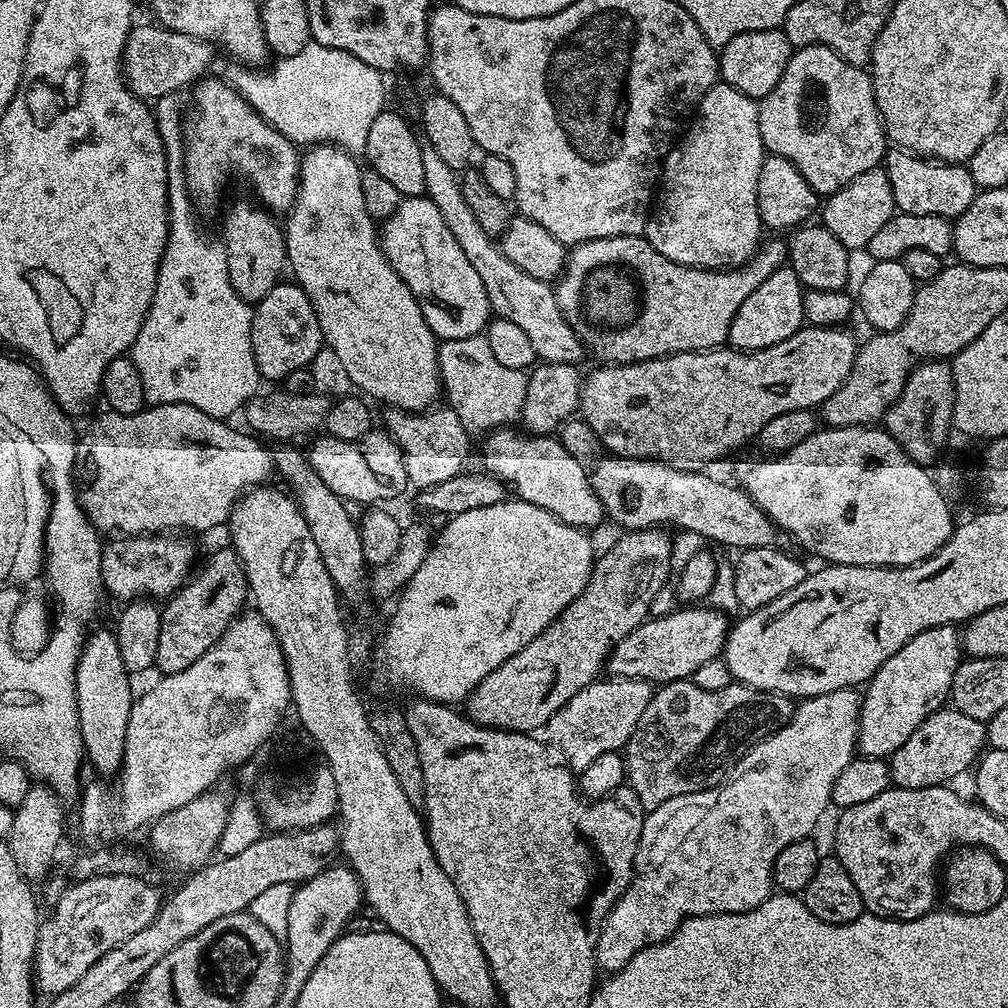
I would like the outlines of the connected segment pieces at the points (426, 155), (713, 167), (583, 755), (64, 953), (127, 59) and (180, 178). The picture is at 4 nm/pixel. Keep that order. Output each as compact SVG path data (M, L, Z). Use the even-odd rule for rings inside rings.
M425 143L422 147L422 170L426 174L426 195L438 206L438 214L442 214L442 222L450 226L450 234L462 246L466 258L470 258L470 266L482 278L482 286L486 286L488 307L499 319L515 322L529 337L534 345L537 357L549 364L575 364L586 356L586 346L574 334L570 322L560 312L556 289L549 281L530 278L526 270L518 270L510 258L500 251L497 241L482 226L478 226L478 218L462 198L462 190L457 169L446 166L442 162L438 150Z
M718 82L713 88L706 90L700 100L694 119L687 125L688 133L687 128L683 133L684 141L682 136L679 143L668 149L662 165L662 179L658 184L658 199L651 209L643 237L650 242L650 246L654 246L654 250L658 250L658 254L666 254L670 262L691 268L723 270L747 264L760 247L762 225L758 206L758 182L766 149L758 130L759 109L759 103L751 96L742 94L742 90Z
M597 678L554 714L546 732L552 735L551 743L560 747L559 755L568 767L583 770L601 754L620 752L627 745L638 726L638 718L642 718L642 710L652 700L653 691L653 685L646 680Z
M99 876L98 878L90 878L89 880L76 880L69 883L65 887L64 893L55 901L56 905L52 908L52 913L47 913L46 919L41 923L40 933L38 934L38 942L36 943L36 959L34 961L34 984L41 993L45 992L45 997L51 998L57 996L62 990L70 990L70 986L74 986L74 982L78 982L78 978L82 978L82 974L86 974L86 970L90 970L90 966L94 966L94 962L98 962L100 958L110 950L114 950L114 946L118 946L122 942L126 942L126 938L138 934L138 930L146 930L146 926L150 926L150 922L154 922L154 918L160 913L160 905L162 903L162 895L152 884L147 884L144 878L140 876Z
M137 23L129 32L122 53L122 75L128 89L135 96L153 102L159 96L168 96L179 88L195 85L212 64L213 45L190 34L178 34L159 23Z
M163 121L160 124L160 137L164 143L164 153L166 154L166 178L168 179L168 245L162 254L162 262L160 263L160 273L158 274L158 282L154 290L154 298L152 305L148 311L148 316L142 322L142 330L138 330L138 338L130 349L130 359L138 366L138 370L142 374L142 382L144 383L144 398L149 405L154 404L189 404L198 410L202 410L202 414L210 414L214 418L227 421L228 416L232 416L241 411L247 405L253 396L261 391L262 377L258 366L254 362L254 348L252 346L252 318L254 308L249 301L242 299L236 293L234 286L230 286L230 270L226 266L226 250L223 243L219 239L208 240L206 233L200 229L200 224L196 221L198 215L197 209L194 207L194 199L192 192L188 189L186 182L186 170L184 169L184 138L181 129L174 121Z

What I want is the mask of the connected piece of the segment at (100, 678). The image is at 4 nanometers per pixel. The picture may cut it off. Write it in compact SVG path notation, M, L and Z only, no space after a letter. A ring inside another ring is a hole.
M100 628L84 641L80 661L76 667L76 705L78 726L84 743L87 763L93 764L104 776L115 777L124 766L126 750L126 722L134 699L133 677L122 662L115 631Z

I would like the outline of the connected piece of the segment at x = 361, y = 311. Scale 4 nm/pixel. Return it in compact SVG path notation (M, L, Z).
M317 144L309 147L303 153L300 161L300 188L296 191L296 200L287 213L288 225L283 225L284 248L288 252L286 261L290 272L293 272L295 283L299 284L301 290L310 298L310 306L314 306L314 314L318 318L318 326L324 335L324 344L330 351L336 355L336 360L340 363L342 371L348 375L348 380L359 390L365 397L373 401L381 400L384 406L400 408L403 412L423 412L437 403L436 395L441 395L442 385L439 370L439 354L437 352L438 338L430 330L430 326L424 321L422 310L414 298L414 294L402 282L402 278L390 266L390 262L384 257L384 252L380 248L378 239L378 228L374 223L371 214L366 210L366 198L362 198L362 178L360 177L361 165L356 165L357 157L351 152L345 152L343 148L337 148L335 144Z

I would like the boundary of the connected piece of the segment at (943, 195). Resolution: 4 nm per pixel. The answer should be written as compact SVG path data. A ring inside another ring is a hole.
M893 147L885 155L882 167L890 178L890 190L894 190L897 209L906 214L934 214L955 218L967 210L970 202L974 202L978 191L974 178L970 178L963 163L937 162L903 148Z

